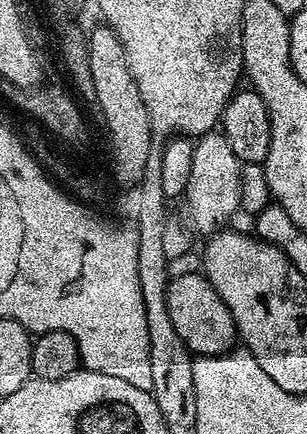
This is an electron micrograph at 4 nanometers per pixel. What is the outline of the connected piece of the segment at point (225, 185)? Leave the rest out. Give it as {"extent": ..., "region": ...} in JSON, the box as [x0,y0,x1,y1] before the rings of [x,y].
{"extent":[184,130,242,236],"region":[[[216,130],[199,137],[193,148],[194,162],[185,188],[184,200],[188,202],[193,229],[208,236],[225,227],[225,223],[241,207],[242,164],[227,137]]]}

